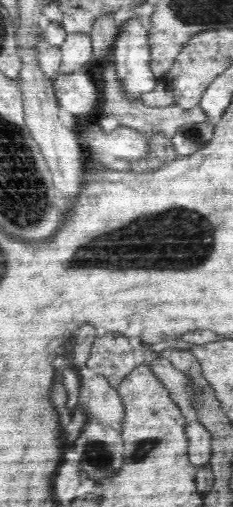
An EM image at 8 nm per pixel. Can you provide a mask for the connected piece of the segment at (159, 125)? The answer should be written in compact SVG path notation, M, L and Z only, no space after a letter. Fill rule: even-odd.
M113 50L109 51L104 63L101 63L103 67L102 79L104 81L104 103L102 103L102 111L107 115L114 115L116 121L120 126L128 126L134 130L138 130L143 133L160 132L164 136L172 139L172 136L176 133L176 130L187 123L202 123L208 122L208 116L204 114L204 110L198 105L192 109L185 110L178 106L170 106L165 108L148 107L143 104L140 99L134 98L132 94L128 94L122 86L122 80L116 75L115 60L113 58Z

